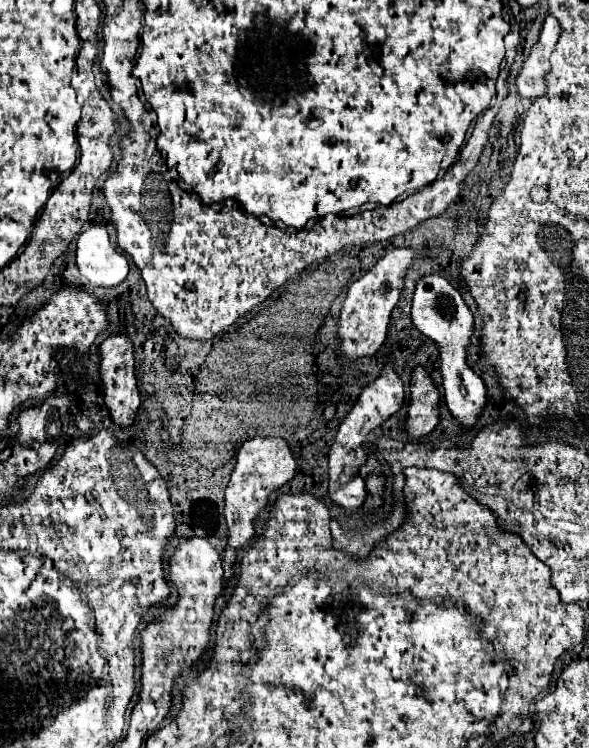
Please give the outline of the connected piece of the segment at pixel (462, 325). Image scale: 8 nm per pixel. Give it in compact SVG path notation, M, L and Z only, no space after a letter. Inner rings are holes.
M440 274L422 276L416 282L414 300L412 300L412 322L414 326L438 344L440 352L440 372L444 378L444 400L452 416L462 426L474 426L486 404L486 388L478 374L466 364L466 350L474 334L474 316L466 306L462 294L450 284L448 278Z

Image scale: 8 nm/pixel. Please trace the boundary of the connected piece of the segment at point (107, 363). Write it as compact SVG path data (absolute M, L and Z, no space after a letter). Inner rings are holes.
M126 332L110 334L102 344L100 344L100 378L104 384L104 402L110 410L110 418L120 424L120 426L130 426L136 410L140 406L138 398L138 386L136 386L136 376L134 376L134 346L132 340Z

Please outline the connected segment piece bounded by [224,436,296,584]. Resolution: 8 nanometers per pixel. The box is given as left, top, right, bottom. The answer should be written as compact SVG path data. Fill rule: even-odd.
M256 436L242 444L236 456L236 468L226 486L226 522L228 522L228 550L224 552L224 584L232 578L232 564L236 560L236 548L244 546L254 536L252 520L266 506L272 490L284 486L296 474L296 462L290 448L280 436Z

